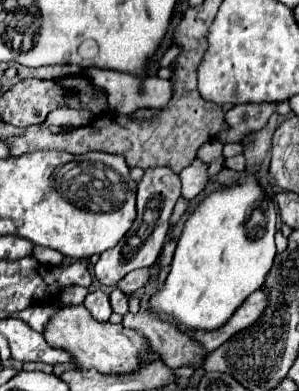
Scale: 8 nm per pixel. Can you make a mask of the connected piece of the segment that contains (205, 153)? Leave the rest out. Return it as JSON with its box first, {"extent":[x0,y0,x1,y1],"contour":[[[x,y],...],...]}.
{"extent":[197,140,223,164],"contour":[[[213,140],[213,142],[203,144],[203,146],[199,148],[197,158],[201,158],[203,162],[207,162],[207,164],[209,164],[209,162],[213,162],[213,160],[217,160],[217,158],[223,158],[221,150],[223,150],[223,144],[221,144],[219,140]]]}

